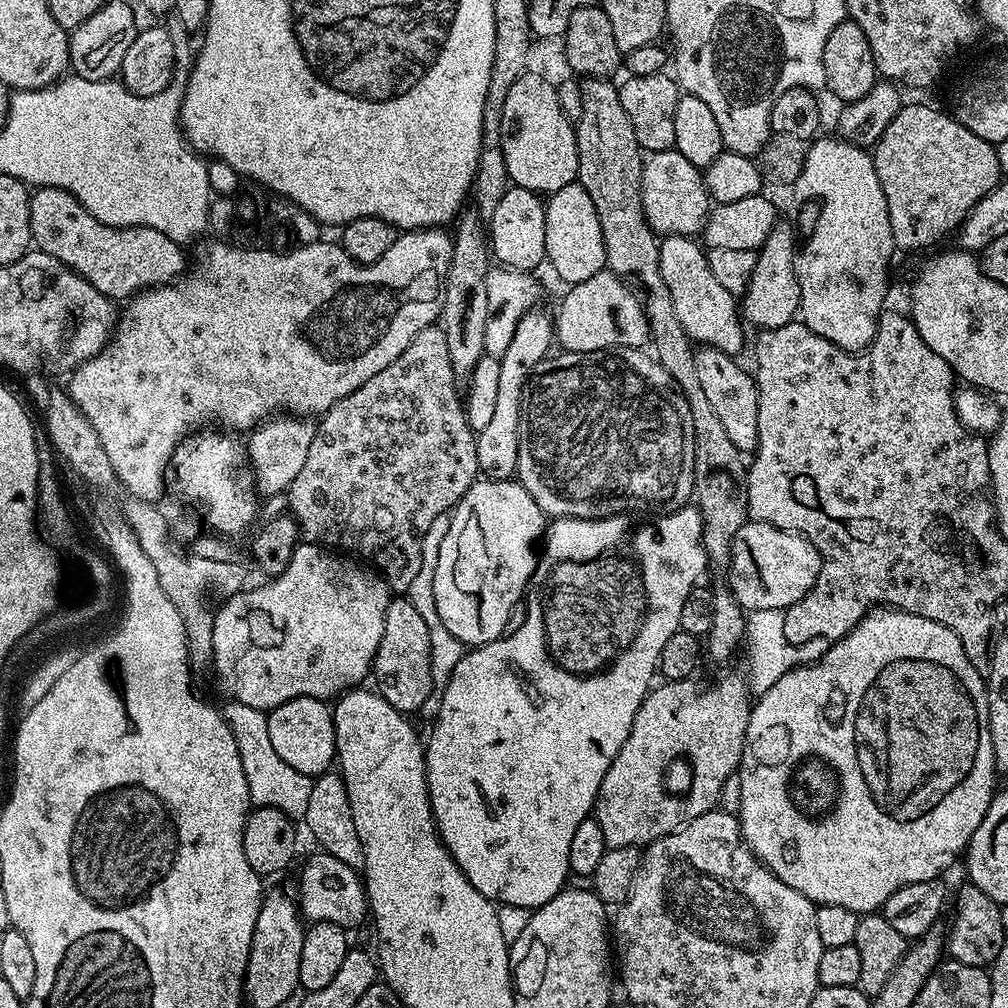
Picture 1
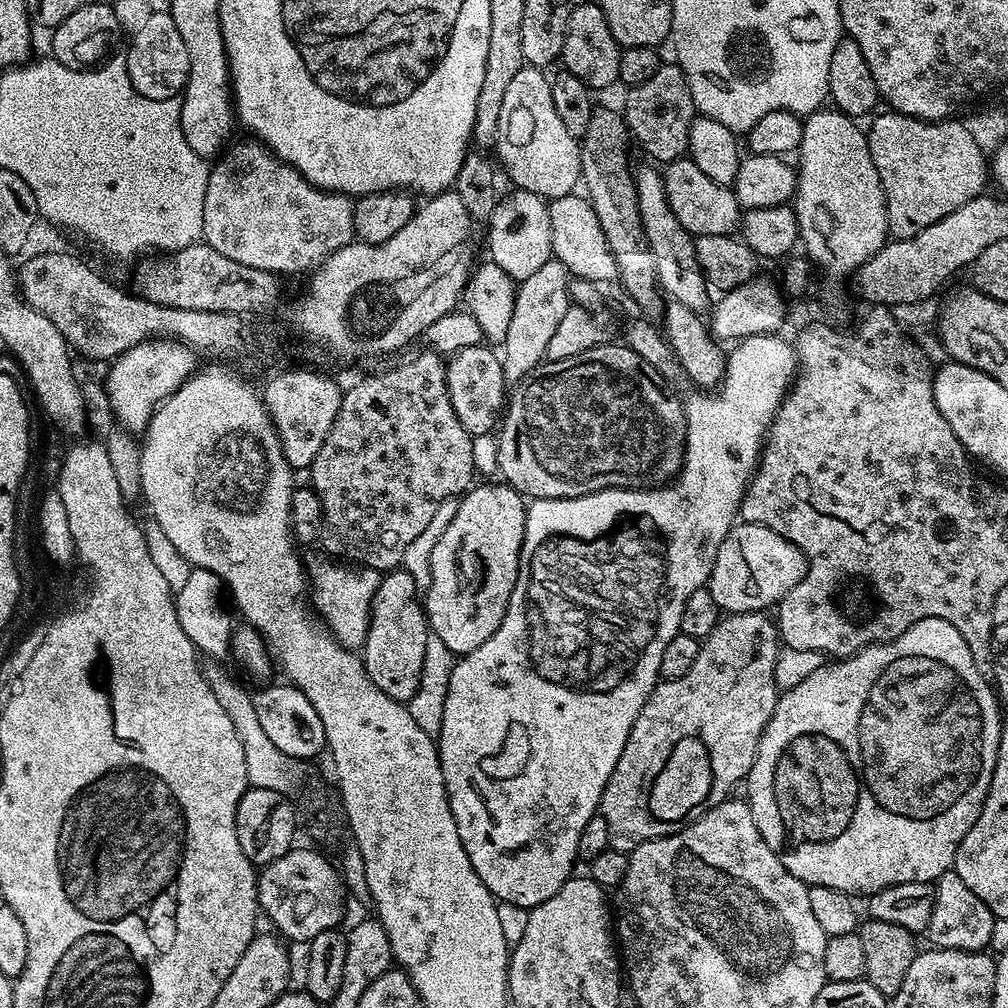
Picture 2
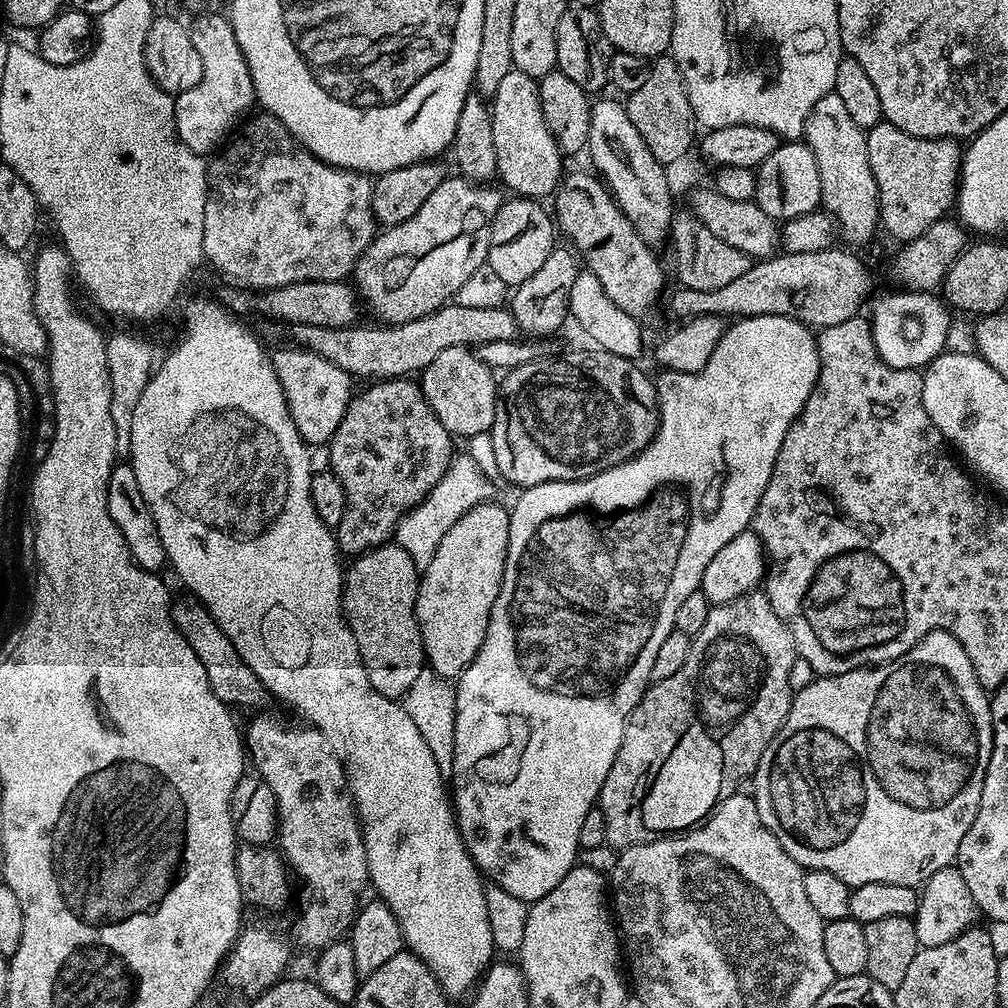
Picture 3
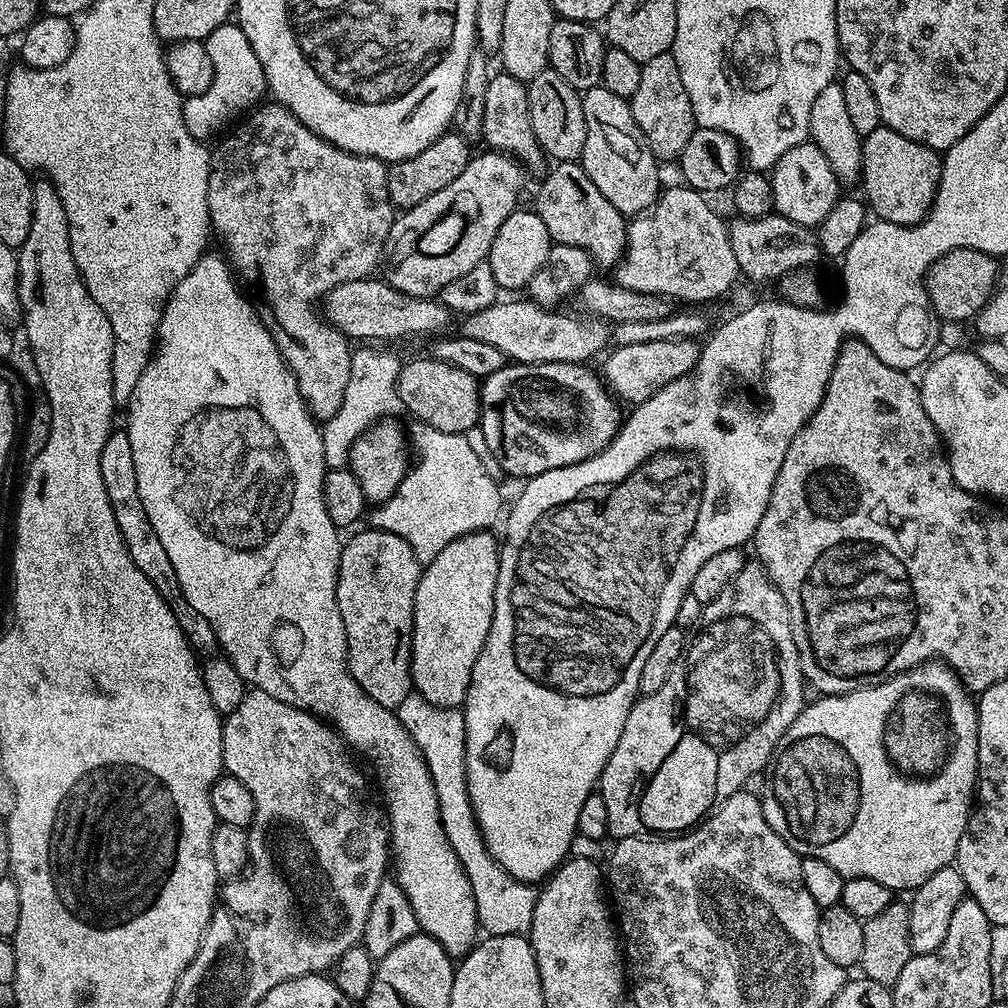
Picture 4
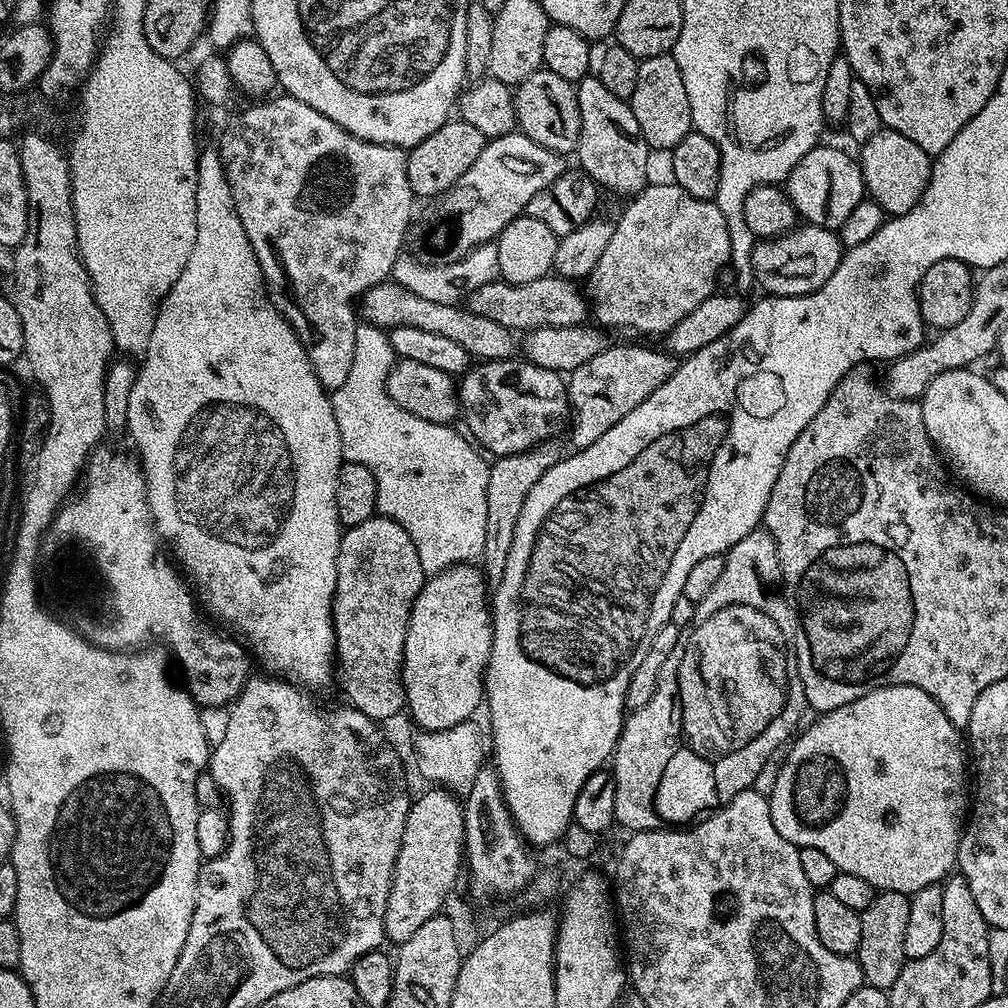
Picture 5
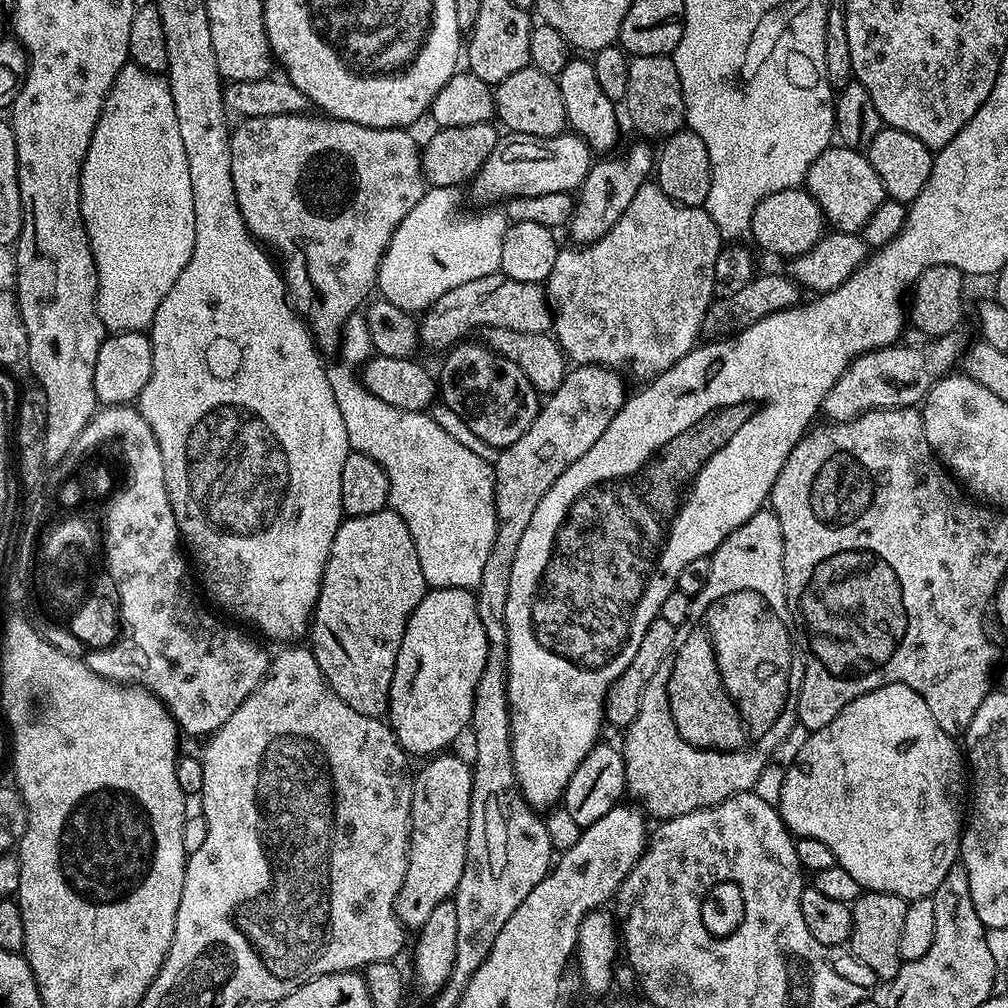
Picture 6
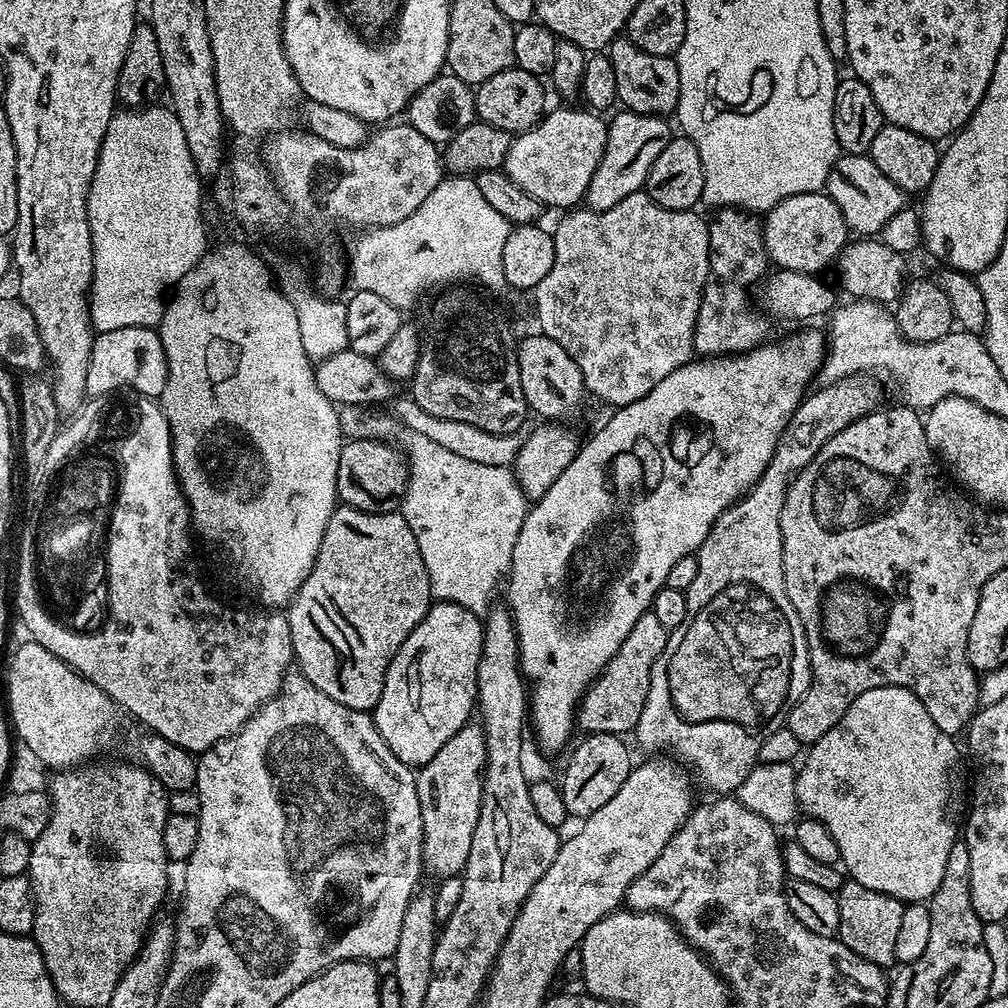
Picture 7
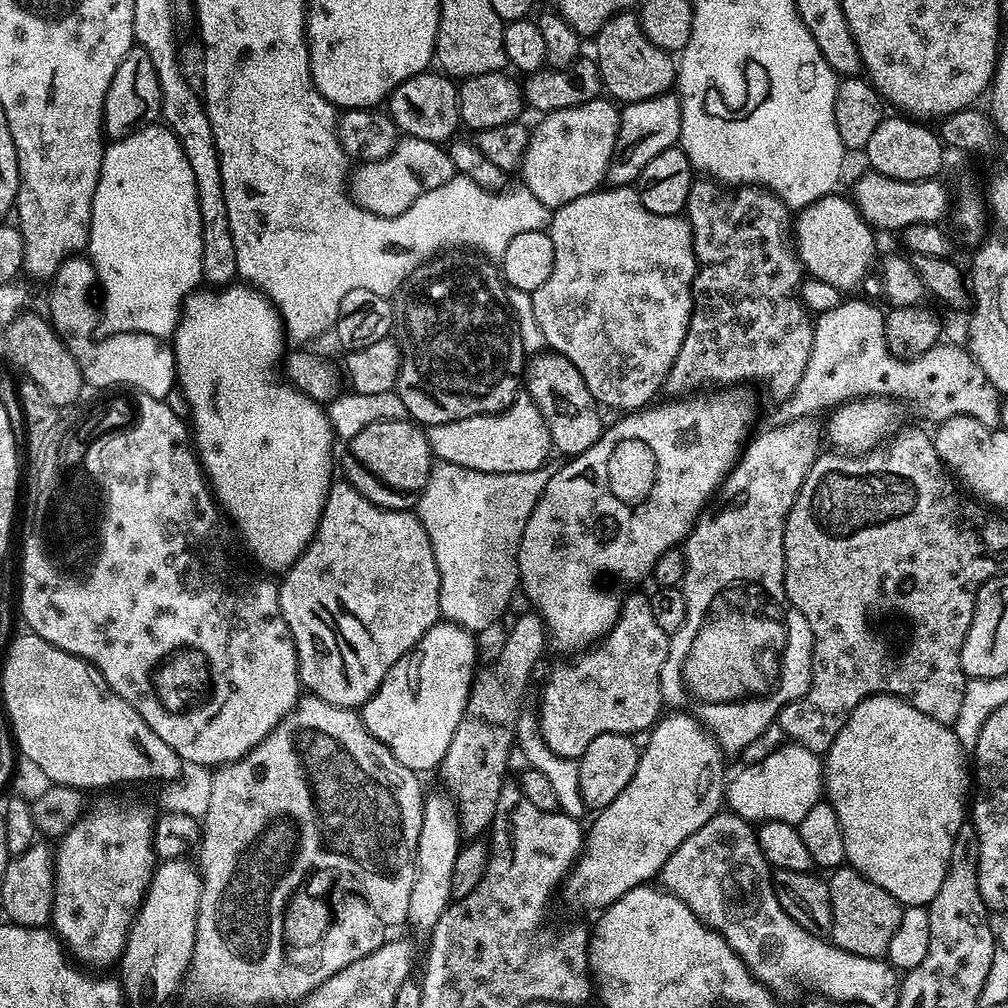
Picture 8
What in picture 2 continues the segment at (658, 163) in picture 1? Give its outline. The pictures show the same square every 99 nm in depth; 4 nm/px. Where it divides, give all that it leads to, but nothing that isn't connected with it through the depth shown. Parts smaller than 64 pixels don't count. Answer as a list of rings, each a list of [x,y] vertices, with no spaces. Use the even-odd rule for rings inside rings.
[[[687,158],[673,160],[663,169],[662,175],[670,210],[674,210],[674,218],[678,218],[678,222],[682,222],[682,226],[693,237],[731,236],[737,231],[742,209],[731,187],[706,178],[706,174],[702,174],[702,170],[698,170],[698,166]]]

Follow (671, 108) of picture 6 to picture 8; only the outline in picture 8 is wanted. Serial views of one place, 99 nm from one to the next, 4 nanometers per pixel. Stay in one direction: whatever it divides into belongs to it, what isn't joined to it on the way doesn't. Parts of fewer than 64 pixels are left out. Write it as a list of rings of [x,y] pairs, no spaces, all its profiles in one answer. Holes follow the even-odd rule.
[[[635,11],[619,12],[611,16],[595,34],[594,42],[594,59],[600,67],[600,82],[603,91],[613,101],[621,105],[642,102],[646,98],[665,95],[675,85],[677,61],[646,36]]]

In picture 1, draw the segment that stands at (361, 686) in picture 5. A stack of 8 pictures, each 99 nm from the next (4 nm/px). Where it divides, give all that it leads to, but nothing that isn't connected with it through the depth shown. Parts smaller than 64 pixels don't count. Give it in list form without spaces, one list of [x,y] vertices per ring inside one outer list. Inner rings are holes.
[[[394,598],[386,610],[386,630],[378,642],[376,657],[372,660],[371,675],[376,676],[375,691],[380,693],[394,710],[405,714],[419,713],[424,703],[433,699],[430,674],[430,630],[422,622],[422,614],[406,598]]]

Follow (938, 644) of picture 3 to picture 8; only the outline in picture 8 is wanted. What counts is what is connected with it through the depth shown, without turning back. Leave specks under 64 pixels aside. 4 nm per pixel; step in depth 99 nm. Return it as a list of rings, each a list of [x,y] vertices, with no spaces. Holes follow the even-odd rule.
[[[877,694],[866,697],[848,715],[846,726],[838,730],[830,750],[823,757],[824,775],[822,777],[822,792],[826,797],[826,803],[838,816],[838,826],[842,826],[842,842],[846,842],[846,854],[844,855],[847,867],[858,870],[874,886],[882,886],[886,894],[890,894],[901,906],[927,906],[932,903],[934,894],[942,886],[942,878],[946,878],[946,870],[950,866],[950,850],[954,850],[954,838],[958,830],[966,822],[966,813],[970,808],[970,760],[966,757],[966,749],[958,742],[955,731],[949,725],[942,722],[934,722],[922,710],[918,710],[907,700],[899,696]]]

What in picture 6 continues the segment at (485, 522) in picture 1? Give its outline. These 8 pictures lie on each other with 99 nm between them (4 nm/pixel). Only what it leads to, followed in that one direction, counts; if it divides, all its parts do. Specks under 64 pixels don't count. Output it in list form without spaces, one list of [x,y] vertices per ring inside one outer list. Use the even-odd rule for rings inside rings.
[[[433,588],[425,591],[422,602],[418,602],[408,619],[406,634],[398,650],[386,713],[397,742],[409,757],[435,757],[463,732],[465,735],[472,723],[474,690],[478,690],[478,678],[482,678],[482,670],[486,668],[487,653],[486,630],[482,630],[482,618],[478,618],[475,595],[466,588]]]

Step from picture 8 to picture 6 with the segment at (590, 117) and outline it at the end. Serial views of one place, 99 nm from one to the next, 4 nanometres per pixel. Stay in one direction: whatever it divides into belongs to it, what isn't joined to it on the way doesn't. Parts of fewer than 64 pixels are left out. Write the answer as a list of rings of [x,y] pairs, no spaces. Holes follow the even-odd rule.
[[[517,132],[505,135],[494,154],[486,158],[470,189],[480,200],[507,202],[514,196],[537,196],[555,192],[575,193],[594,163],[594,153],[579,134],[531,136]]]

